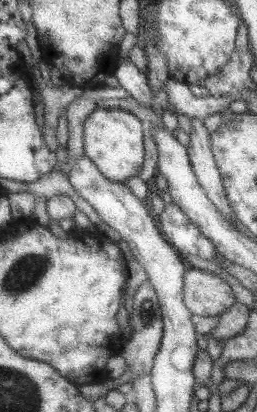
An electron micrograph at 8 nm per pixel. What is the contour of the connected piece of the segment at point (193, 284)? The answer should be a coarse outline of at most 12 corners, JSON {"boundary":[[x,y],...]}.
{"boundary":[[194,267],[183,274],[184,306],[218,315],[236,302],[230,286]]}

